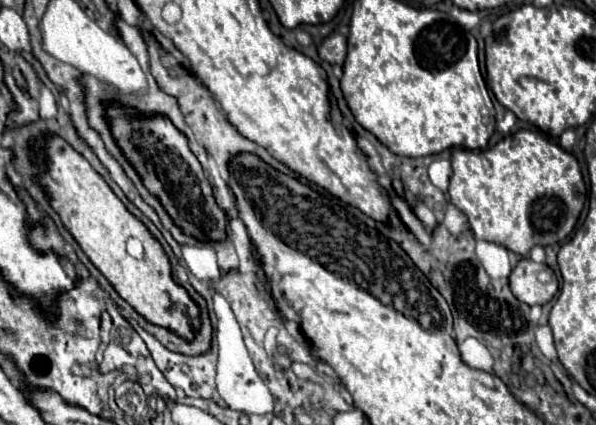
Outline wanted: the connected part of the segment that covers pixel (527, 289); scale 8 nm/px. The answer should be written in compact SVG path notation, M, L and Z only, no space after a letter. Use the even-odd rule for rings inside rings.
M522 257L510 273L510 289L526 305L544 305L556 295L558 279L546 263Z

